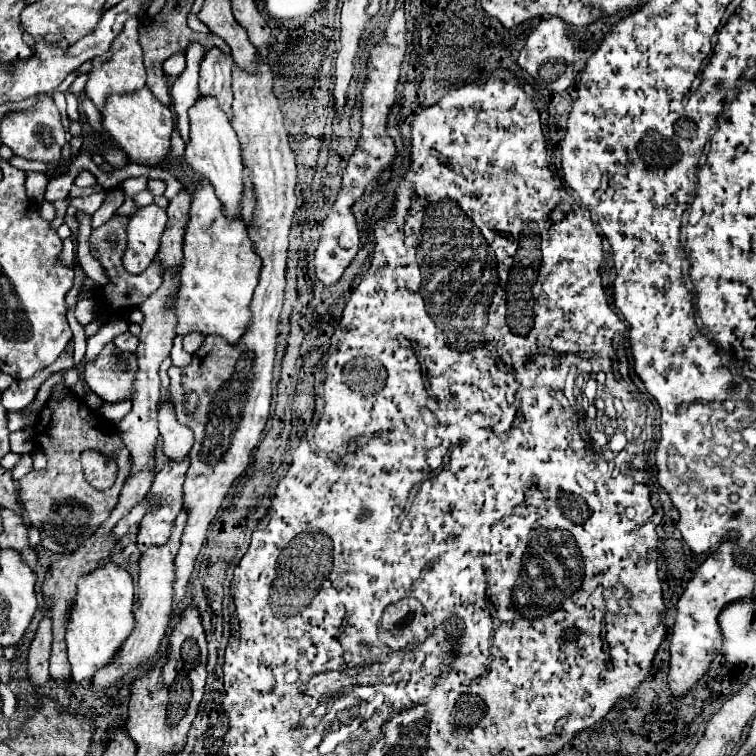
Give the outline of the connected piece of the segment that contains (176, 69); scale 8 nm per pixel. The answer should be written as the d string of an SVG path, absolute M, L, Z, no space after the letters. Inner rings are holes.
M177 52L165 60L163 72L169 76L179 76L185 70L185 52Z

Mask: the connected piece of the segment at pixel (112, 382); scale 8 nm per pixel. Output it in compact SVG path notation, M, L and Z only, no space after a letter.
M107 344L93 362L85 364L85 384L89 386L91 392L95 392L105 402L131 400L133 392L135 392L133 382L135 382L137 370L139 370L139 364L137 364L137 356L133 352L123 352L115 344Z

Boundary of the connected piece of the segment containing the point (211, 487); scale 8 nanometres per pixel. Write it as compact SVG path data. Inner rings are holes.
M261 58L259 60L259 70L257 74L247 74L243 70L239 70L237 65L233 63L232 68L232 91L233 91L233 128L239 136L241 142L241 152L243 152L243 162L251 174L251 182L253 182L253 194L255 194L255 210L253 210L253 222L247 226L249 238L253 242L253 250L255 254L261 258L263 268L261 268L261 278L259 284L255 288L253 294L253 302L251 302L251 312L253 312L253 322L247 330L247 336L241 338L241 342L235 342L235 346L227 346L227 342L223 342L223 338L211 338L207 336L205 342L201 344L201 348L193 354L193 364L185 366L185 368L177 368L171 366L169 368L169 378L171 378L171 398L173 398L173 406L175 406L175 416L179 424L185 424L193 430L195 434L195 444L189 452L189 470L185 476L185 484L183 484L183 506L187 512L187 524L183 528L183 536L181 536L181 546L179 552L175 556L175 582L173 582L173 612L171 618L177 616L177 608L179 602L185 596L187 590L187 582L191 578L197 554L203 546L207 528L211 524L211 520L215 518L215 514L221 508L223 498L227 496L229 488L233 486L233 482L247 470L249 460L251 460L251 452L257 448L261 432L269 420L269 404L271 404L271 372L273 372L273 360L275 360L275 338L277 338L277 318L281 312L281 304L283 304L283 290L285 290L285 258L287 258L287 236L289 236L289 228L293 222L293 214L295 214L295 186L297 186L297 168L295 168L295 156L289 148L289 140L287 140L287 130L283 126L283 114L279 108L279 102L273 94L273 76L271 70L267 66L267 62ZM187 390L195 390L199 394L199 406L195 410L193 418L187 418L183 414L183 402L185 402L185 394Z

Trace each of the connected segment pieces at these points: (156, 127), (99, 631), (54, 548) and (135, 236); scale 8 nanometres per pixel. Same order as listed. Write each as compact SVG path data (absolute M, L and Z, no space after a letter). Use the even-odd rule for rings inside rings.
M147 88L139 94L111 96L101 112L103 126L109 136L125 150L127 158L149 168L159 168L169 154L169 138L173 132L173 110L163 106Z
M105 564L77 582L77 602L71 608L67 624L67 654L71 662L73 680L79 684L91 682L97 670L107 666L121 650L135 628L133 616L133 580L131 574L115 564Z
M67 394L65 400L49 400L35 424L35 444L47 454L47 468L39 472L29 472L19 480L19 500L27 512L31 524L41 532L43 548L59 554L69 554L77 550L95 530L109 518L117 504L117 498L127 480L127 448L123 446L117 426L107 424L107 420L93 412L81 398ZM83 450L97 450L109 456L117 464L117 480L109 490L95 490L87 484L79 456Z
M149 204L141 208L129 224L129 242L123 256L123 266L129 274L141 274L159 250L159 238L165 230L167 214L163 208Z

